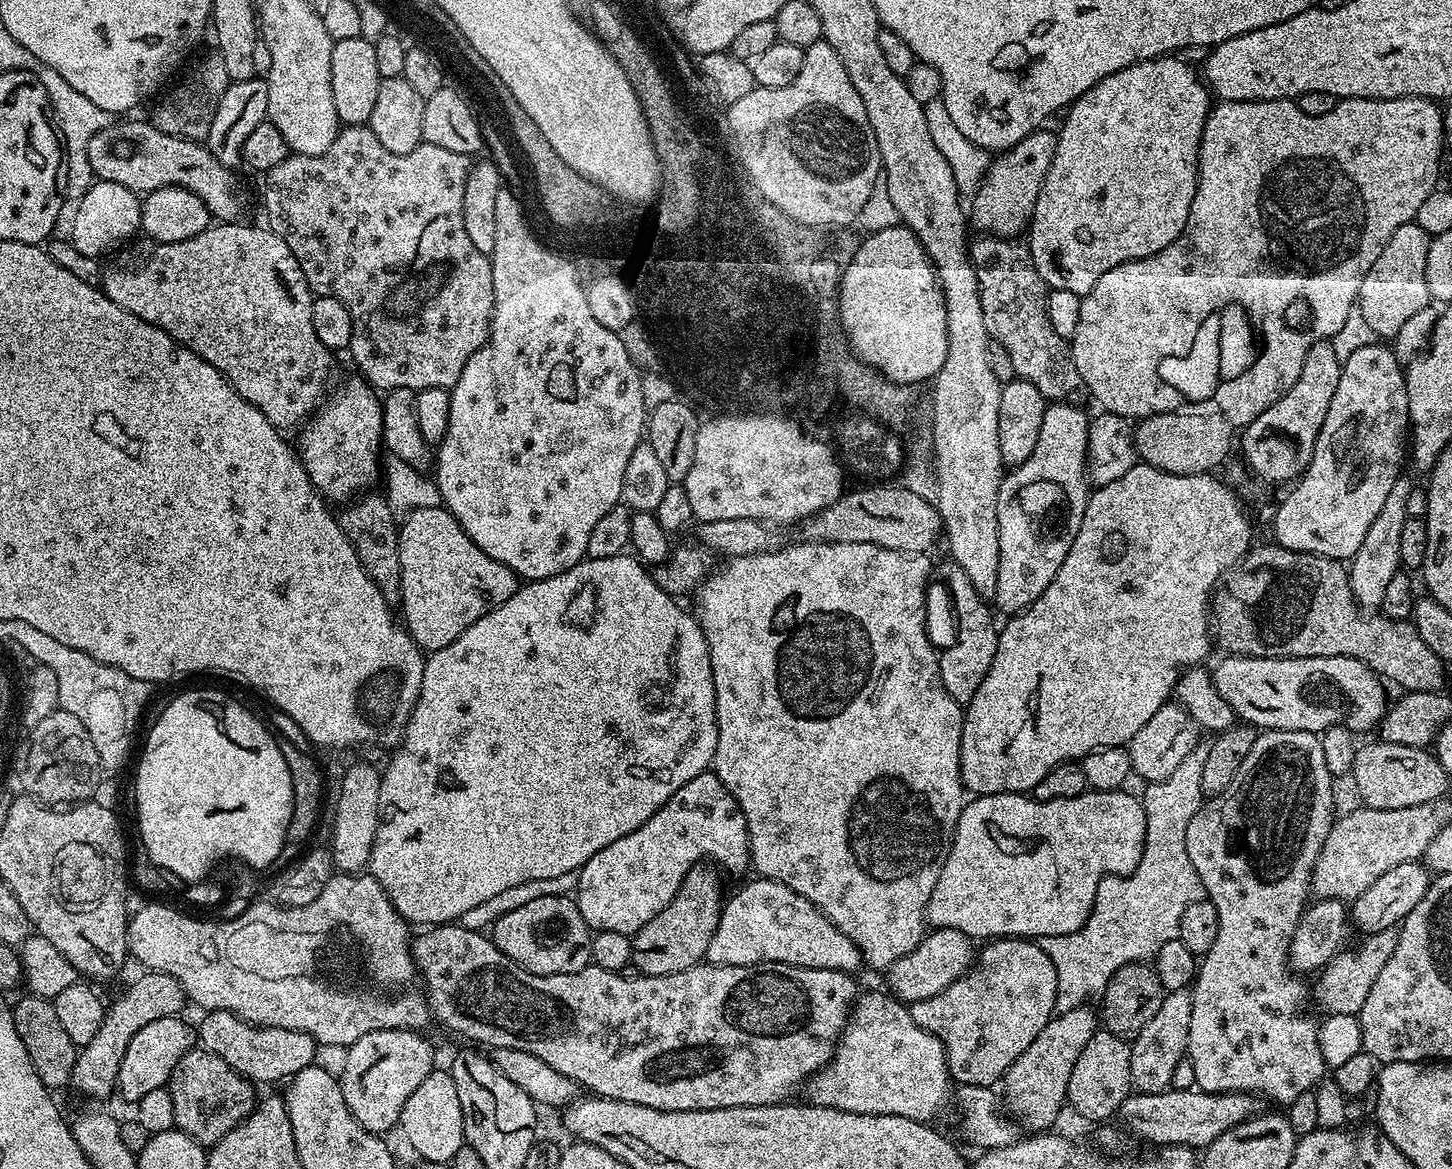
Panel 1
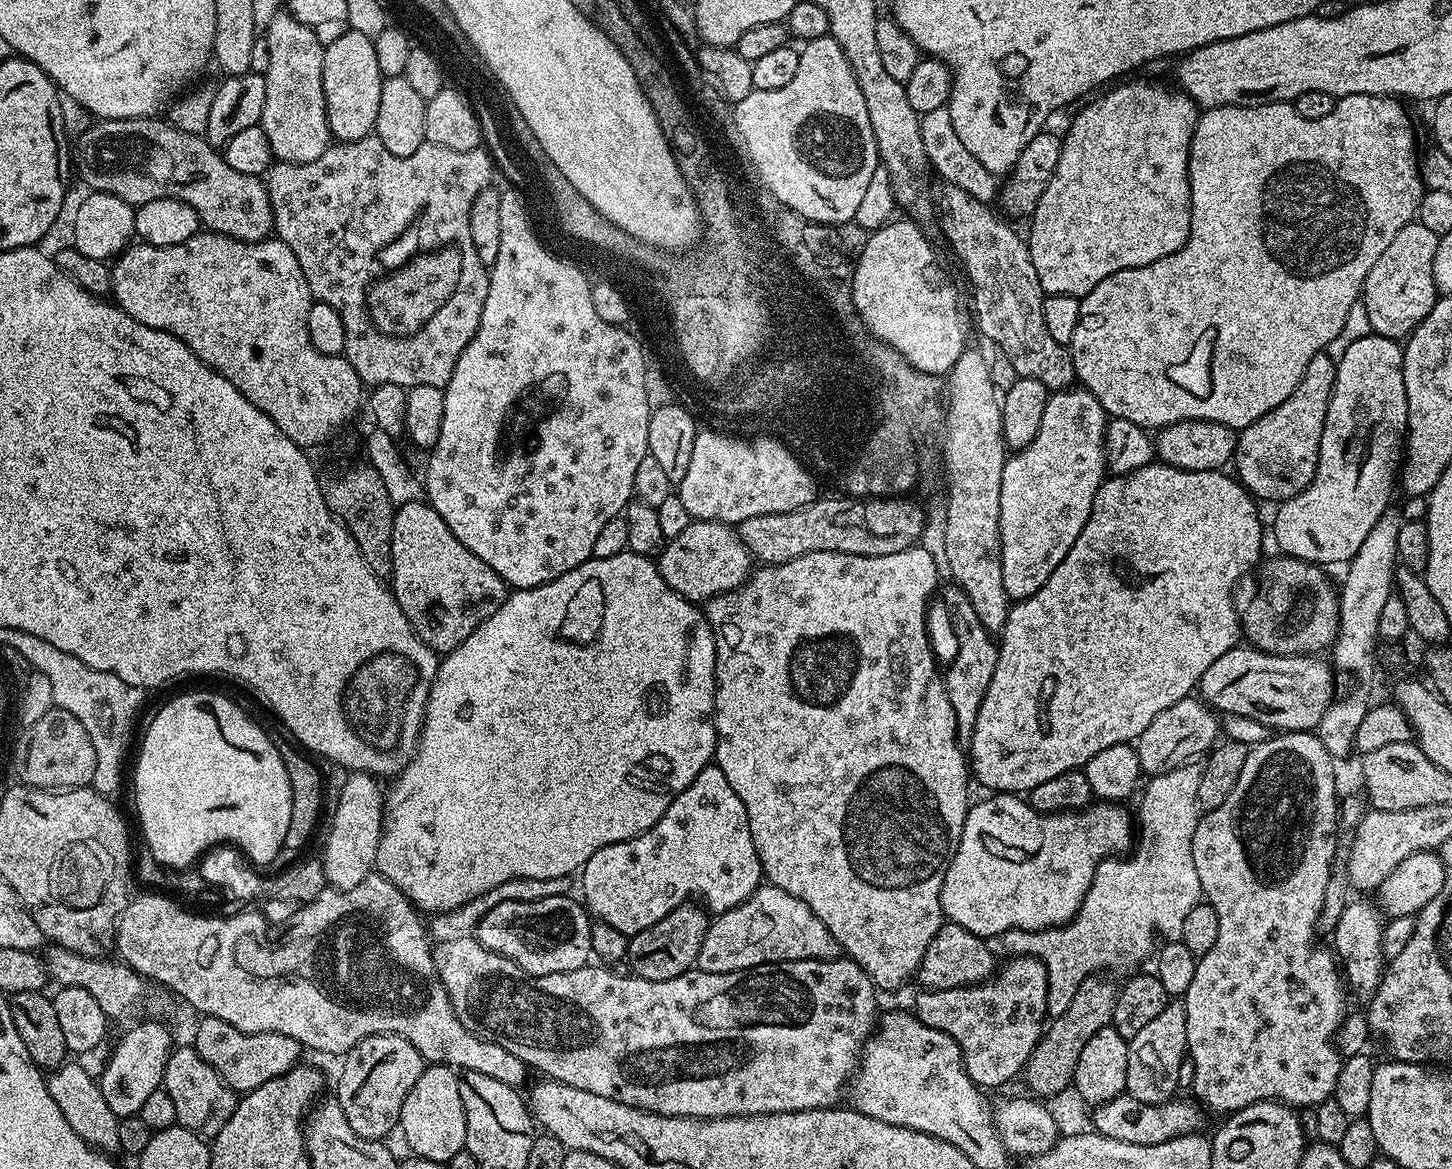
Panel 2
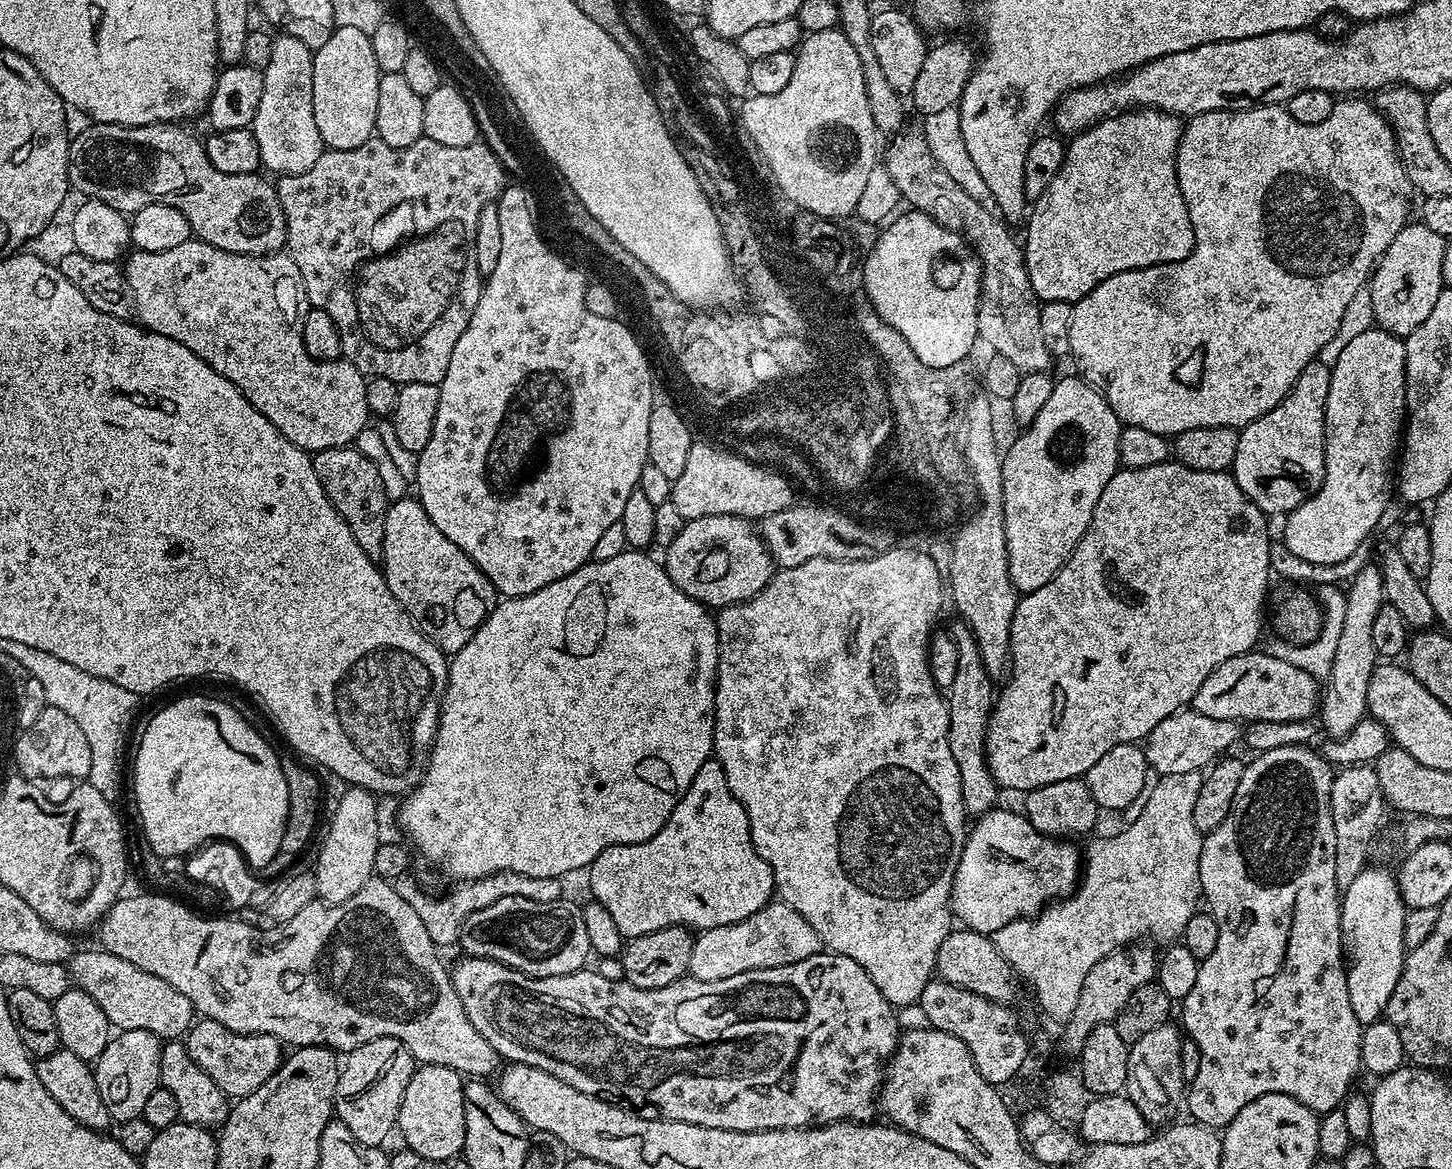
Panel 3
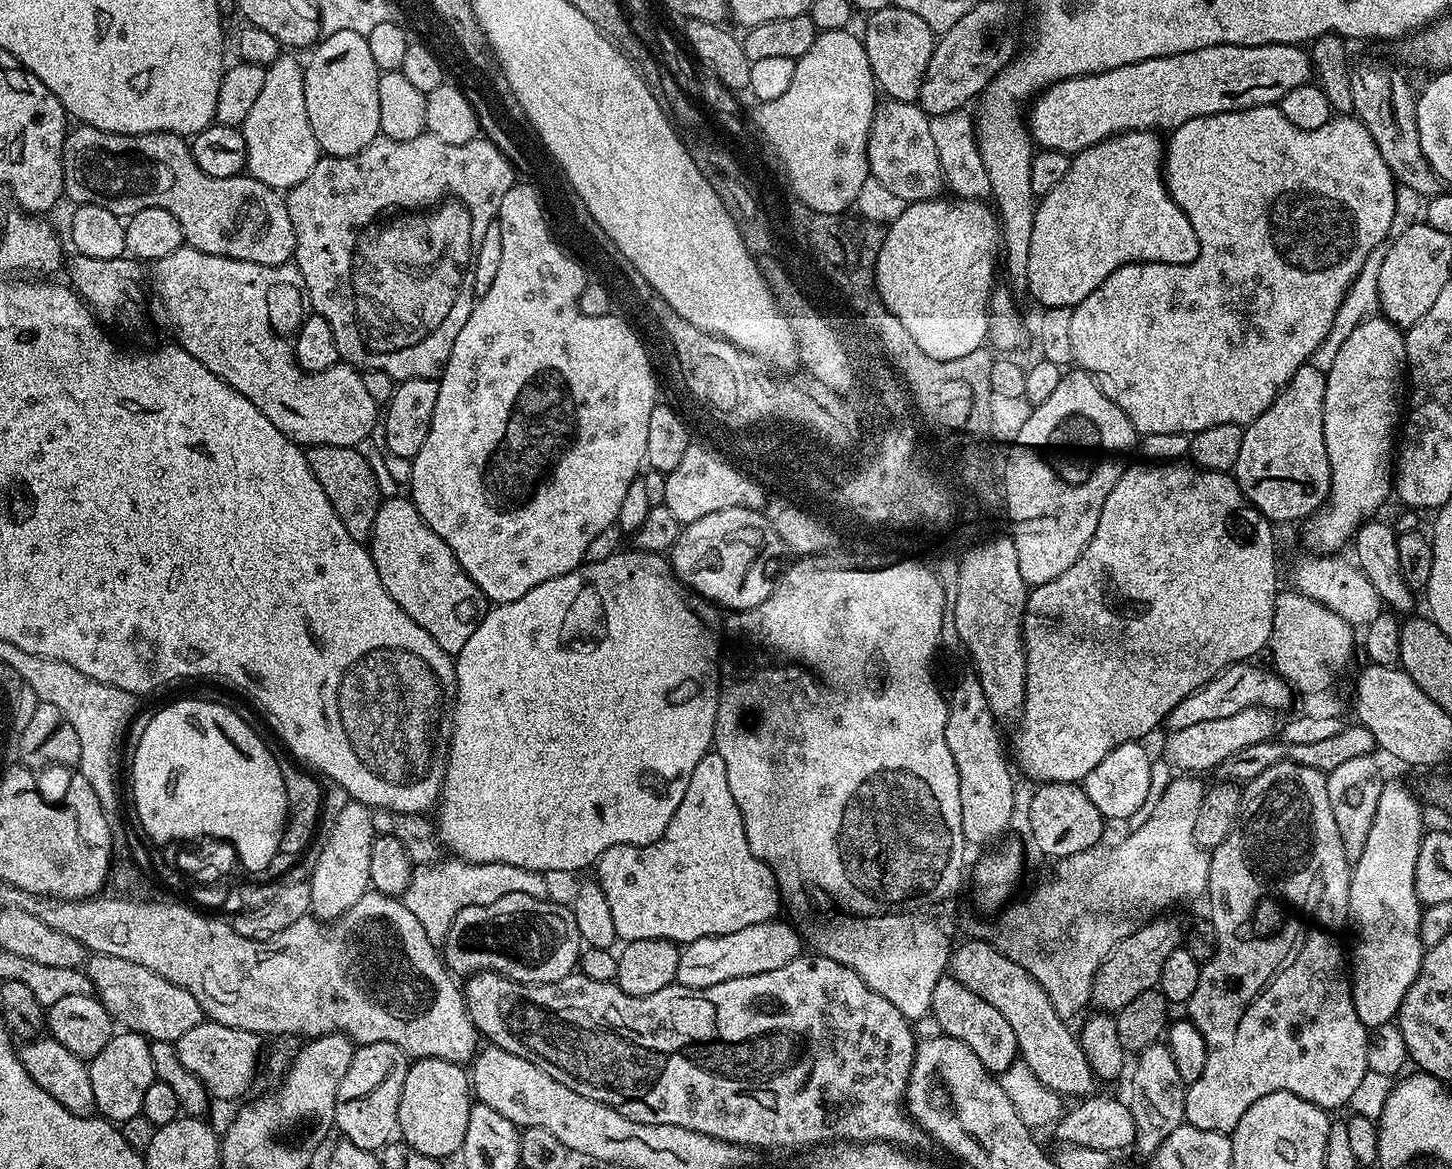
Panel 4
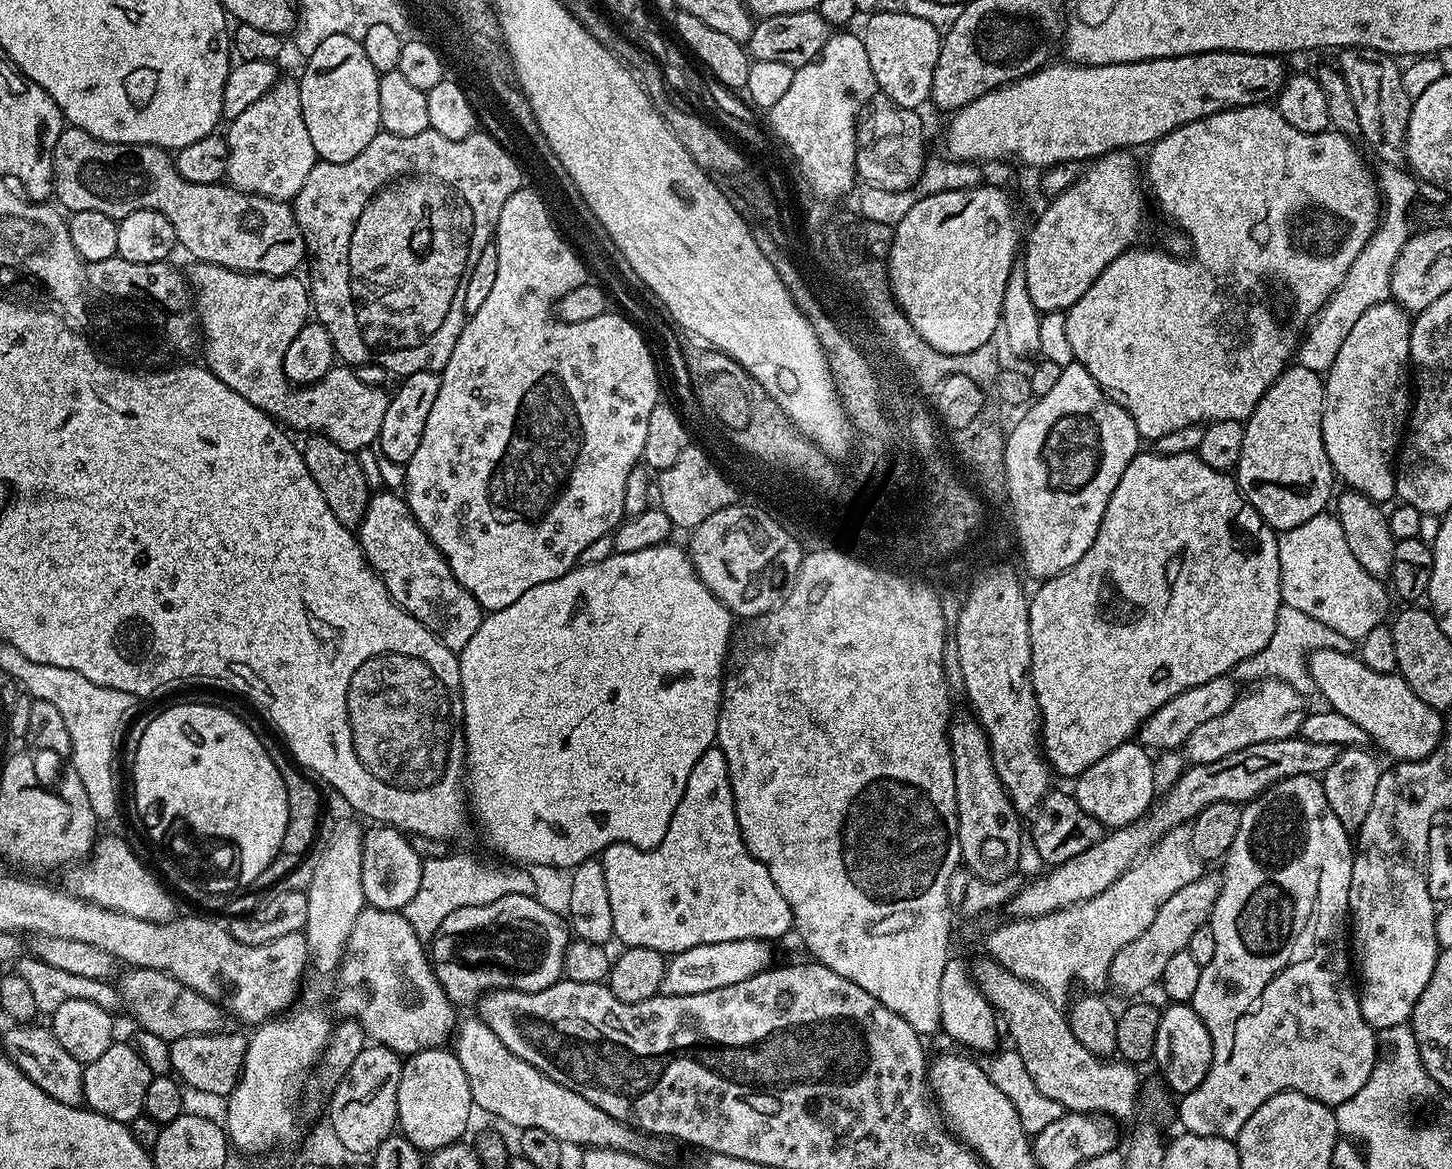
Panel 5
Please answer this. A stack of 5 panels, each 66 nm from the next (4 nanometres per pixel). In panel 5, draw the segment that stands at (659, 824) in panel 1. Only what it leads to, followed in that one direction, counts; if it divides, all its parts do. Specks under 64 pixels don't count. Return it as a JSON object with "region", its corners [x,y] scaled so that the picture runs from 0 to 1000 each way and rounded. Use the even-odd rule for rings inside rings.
{"region":[[[495,638],[486,641],[483,645],[483,648],[481,648],[481,652],[478,652],[478,659],[475,659],[475,666],[472,669],[470,686],[467,686],[467,693],[464,693],[464,700],[461,700],[459,717],[456,717],[454,724],[447,727],[446,725],[437,725],[433,722],[421,722],[415,730],[415,738],[416,750],[417,751],[417,762],[420,765],[420,778],[423,782],[423,802],[425,805],[428,804],[428,808],[430,811],[447,811],[458,816],[465,816],[475,813],[478,809],[486,809],[492,806],[506,806],[506,804],[534,806],[537,801],[540,801],[542,797],[545,798],[546,796],[545,775],[541,772],[541,768],[539,768],[536,758],[533,758],[533,751],[530,751],[530,744],[528,744],[528,741],[525,737],[522,737],[522,734],[519,734],[512,722],[508,707],[508,700],[507,699],[501,653],[499,648],[499,643]]]}

